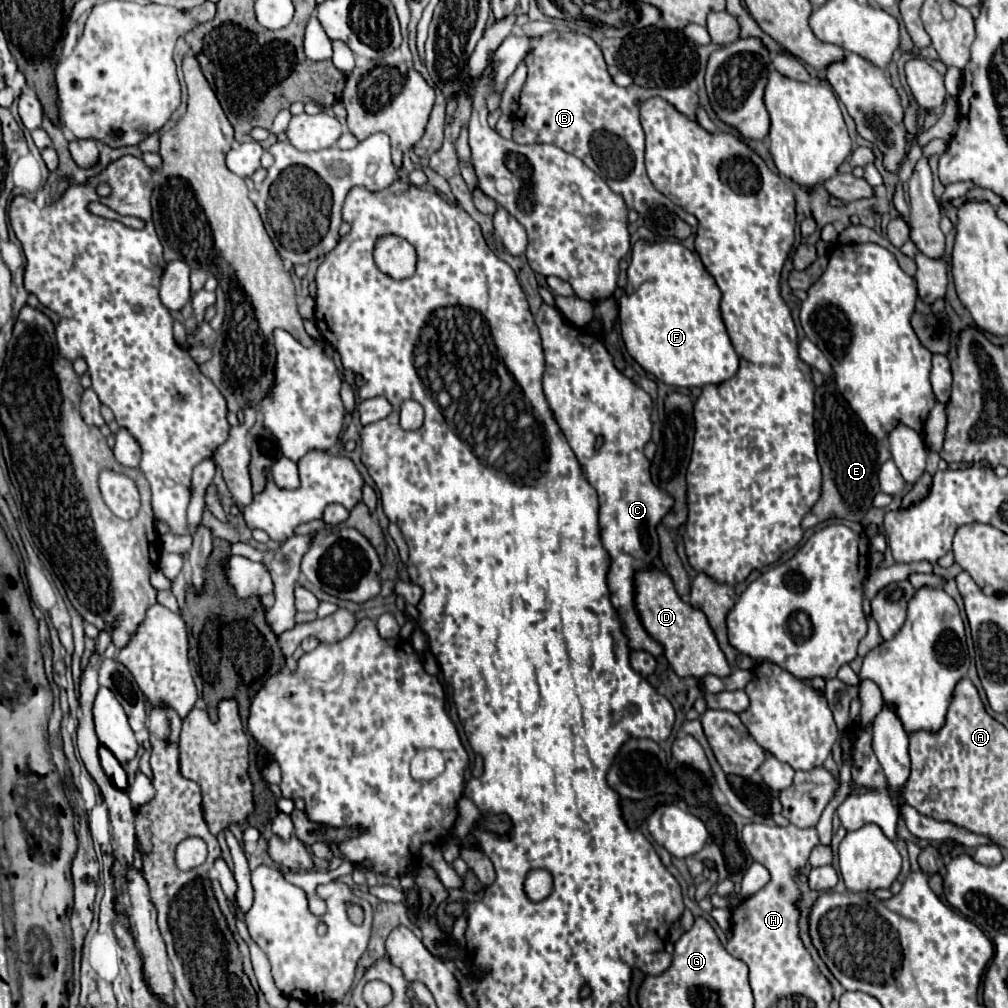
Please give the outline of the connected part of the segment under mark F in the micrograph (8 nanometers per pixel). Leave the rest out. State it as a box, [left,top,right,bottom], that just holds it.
[618,240,738,388]

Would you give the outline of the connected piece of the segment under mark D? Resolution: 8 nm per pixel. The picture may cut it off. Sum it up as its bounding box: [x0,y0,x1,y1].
[634,568,730,678]

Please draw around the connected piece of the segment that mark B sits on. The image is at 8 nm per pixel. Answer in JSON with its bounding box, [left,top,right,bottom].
[512,32,698,230]

